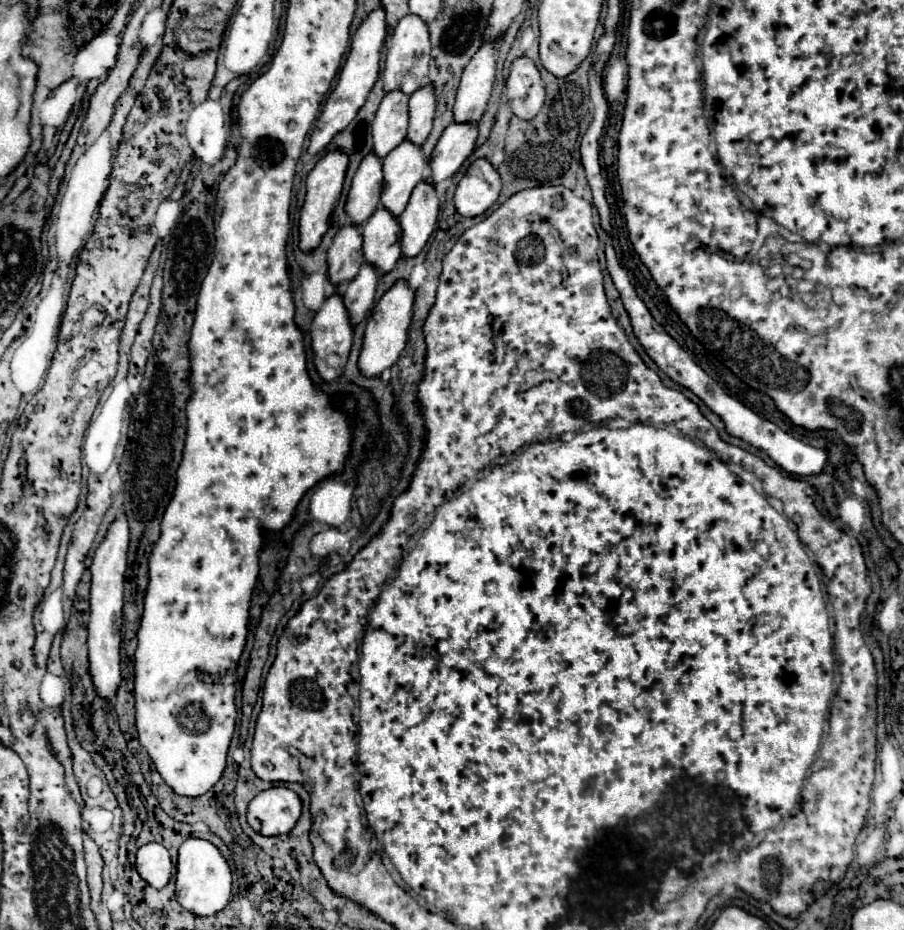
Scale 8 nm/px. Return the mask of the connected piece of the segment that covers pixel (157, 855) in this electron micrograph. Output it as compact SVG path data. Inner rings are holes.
M160 843L142 845L136 853L136 869L146 883L150 883L156 889L162 889L172 877L170 853Z

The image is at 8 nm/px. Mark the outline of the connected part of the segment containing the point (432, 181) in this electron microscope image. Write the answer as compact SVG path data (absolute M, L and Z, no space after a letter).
M450 123L432 151L428 161L430 173L424 181L428 181L428 185L436 185L444 179L450 179L472 153L476 137L478 127L474 123Z

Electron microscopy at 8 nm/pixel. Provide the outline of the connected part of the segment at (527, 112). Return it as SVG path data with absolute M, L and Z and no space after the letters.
M520 57L512 63L506 79L506 97L510 109L520 119L532 119L544 105L544 83L532 59Z

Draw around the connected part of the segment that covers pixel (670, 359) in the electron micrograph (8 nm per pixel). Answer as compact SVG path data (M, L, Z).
M612 244L605 245L605 258L607 264L608 273L616 285L616 289L620 291L620 297L622 297L622 303L632 319L632 327L634 327L634 335L638 337L638 341L644 345L646 353L652 357L652 361L670 377L674 379L676 383L680 383L682 387L690 389L694 395L698 395L716 415L720 415L720 419L724 421L726 425L726 431L734 437L740 437L744 439L746 443L766 451L774 463L778 463L786 473L790 475L802 475L802 477L808 477L808 475L820 475L826 467L826 461L828 461L828 451L824 447L812 447L800 439L794 439L792 435L784 433L778 425L774 425L772 421L766 421L762 417L758 417L752 409L748 409L744 403L740 403L738 399L730 397L712 377L708 377L694 361L692 357L668 335L668 333L656 333L654 327L652 327L652 315L650 311L646 309L646 305L640 301L640 297L636 295L634 287L630 285L630 279L628 279L628 272L620 265L620 260L616 254L616 251Z

